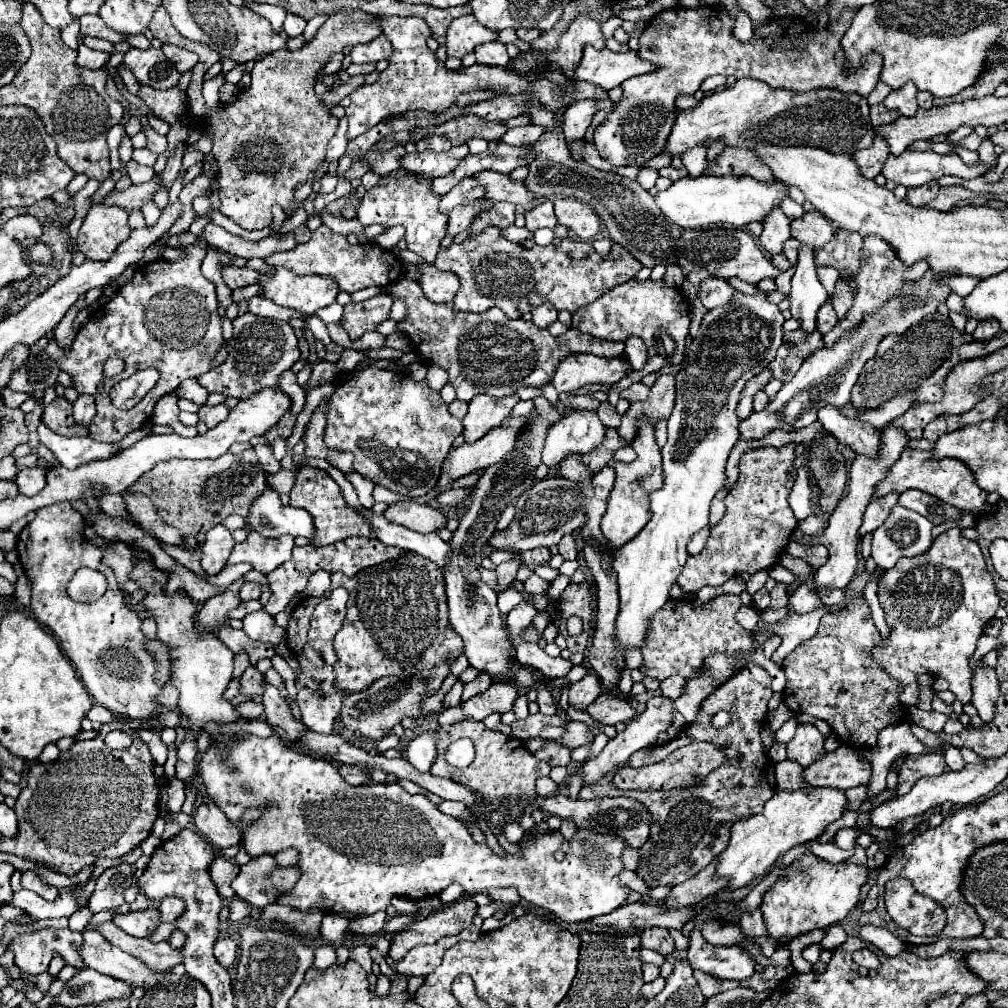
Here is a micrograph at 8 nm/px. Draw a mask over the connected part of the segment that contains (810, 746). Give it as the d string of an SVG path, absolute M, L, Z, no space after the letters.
M799 724L793 740L787 744L787 758L801 766L809 766L825 754L823 740L823 734L813 724Z

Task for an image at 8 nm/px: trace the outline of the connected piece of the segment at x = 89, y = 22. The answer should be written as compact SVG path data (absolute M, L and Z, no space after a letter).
M81 16L81 36L95 36L95 38L109 40L113 44L123 42L127 38L127 36L107 28L99 16Z

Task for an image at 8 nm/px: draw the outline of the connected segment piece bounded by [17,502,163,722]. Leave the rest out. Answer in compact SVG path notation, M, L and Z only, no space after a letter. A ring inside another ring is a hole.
M59 502L35 512L35 520L19 534L17 552L31 582L33 618L59 638L89 696L113 714L149 722L163 712L163 706L155 702L155 696L161 692L161 686L153 680L157 662L145 650L147 638L141 632L141 618L131 610L127 596L119 590L113 570L101 562L101 552L107 544L73 510L71 502ZM83 566L99 570L107 578L107 592L93 604L73 602L67 594L69 580Z

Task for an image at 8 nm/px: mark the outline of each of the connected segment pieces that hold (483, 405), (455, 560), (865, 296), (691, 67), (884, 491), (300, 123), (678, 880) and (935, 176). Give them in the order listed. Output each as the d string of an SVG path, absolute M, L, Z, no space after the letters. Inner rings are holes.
M477 394L469 402L469 412L463 418L463 436L465 442L473 444L481 436L485 436L491 428L499 424L499 420L505 420L513 406L519 402L519 396L505 396L505 398L493 398L487 394Z
M537 412L529 414L529 426L521 432L521 438L515 444L515 452L505 456L501 462L489 466L483 476L475 484L475 494L471 496L471 504L459 520L459 528L453 534L451 548L453 556L449 566L443 570L445 574L445 590L449 604L449 624L455 632L461 634L465 642L465 656L469 666L479 672L503 674L511 668L509 658L509 640L503 630L501 614L497 608L497 594L479 578L479 564L483 560L483 546L493 536L497 520L509 502L515 502L531 484L535 484L535 470L541 464L541 450L545 442L549 422Z
M877 236L865 238L865 240L863 240L863 264L861 264L859 272L855 274L855 286L857 286L855 302L853 302L853 306L849 308L849 312L845 314L845 318L839 320L837 326L835 326L831 332L827 332L827 336L823 336L825 346L831 348L831 346L841 338L841 334L843 334L845 330L855 328L855 326L861 322L863 314L875 312L875 310L877 310L879 306L883 306L887 300L891 300L893 296L897 296L899 290L901 290L901 286L903 286L905 282L909 282L909 280L919 280L925 272L927 272L927 264L911 264L911 266L903 264L903 262L895 256L895 252L891 252L891 244L887 244L885 240L879 240Z
M703 6L697 10L671 8L655 14L639 38L639 56L657 64L659 70L629 78L621 84L623 96L595 128L593 144L597 146L601 158L609 160L613 166L643 168L663 150L663 144L667 144L671 124L675 124L675 116L679 112L675 108L675 100L683 94L695 94L703 80L713 74L757 78L771 88L785 88L793 92L835 88L867 96L879 82L883 58L875 54L865 56L859 72L849 74L847 60L839 44L857 10L859 8L847 8L835 24L827 24L827 28L819 30L799 18L771 18L769 22L753 28L753 34L761 34L761 38L751 38L749 42L739 42L733 36L735 20L723 6Z
M905 448L901 458L891 466L887 478L881 480L879 486L875 488L873 498L887 496L889 492L899 492L901 494L909 488L933 494L939 500L943 500L945 504L961 508L963 512L981 514L985 510L985 504L987 504L987 492L975 484L975 474L971 472L971 468L967 468L967 464L963 464L961 460L951 460L951 458L931 460L931 452Z
M159 6L155 10L155 14L149 22L149 30L163 44L175 44L175 46L193 51L198 55L198 63L193 68L191 82L189 82L189 88L187 88L189 90L187 106L191 106L189 112L195 118L195 122L201 124L203 134L213 136L213 150L211 152L213 152L213 156L219 164L217 178L219 178L221 212L245 230L269 228L271 226L271 206L279 204L283 210L287 210L291 206L295 186L299 182L305 182L305 180L313 178L317 166L325 160L327 142L335 136L339 120L315 96L313 86L315 86L315 76L319 74L319 68L329 62L331 54L341 52L345 46L357 46L357 44L363 44L363 42L371 42L373 38L377 38L381 34L379 32L379 16L359 12L359 10L353 10L353 8L343 8L341 12L331 14L329 20L317 30L315 38L311 42L303 44L299 50L277 50L271 56L259 60L255 64L255 68L251 70L251 86L247 90L241 90L241 96L235 102L219 104L217 108L209 110L209 108L205 108L205 100L203 100L202 94L204 75L212 65L220 61L220 55L207 44L197 44L197 42L191 42L191 40L185 40L183 36L179 36L179 32L173 28L171 18L167 16L167 10L163 6Z
M751 664L751 668L743 668L739 676L733 676L727 684L721 684L711 696L707 696L707 700L703 700L697 720L681 728L673 740L691 740L689 744L697 741L712 743L725 754L725 762L693 788L675 788L667 792L623 792L613 786L615 772L609 772L595 784L579 790L579 800L629 796L639 800L653 814L651 836L641 848L643 856L637 870L651 888L677 886L693 878L725 850L731 826L737 820L759 814L765 802L775 794L775 764L765 754L759 732L761 722L767 718L767 702L771 696L771 676L759 664ZM719 710L727 710L731 714L731 722L723 728L713 728L711 720Z
M905 150L899 156L889 154L883 162L881 174L895 184L913 188L931 180L939 180L947 174L971 180L983 176L987 170L989 166L985 166L981 160L965 164L957 154L937 154L933 150Z

